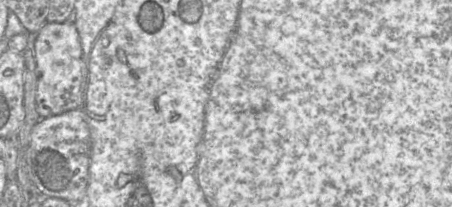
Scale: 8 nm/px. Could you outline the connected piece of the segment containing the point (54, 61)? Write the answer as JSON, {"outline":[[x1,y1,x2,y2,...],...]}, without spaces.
{"outline":[[73,20,46,22,32,35,31,47,37,67,36,109,39,116,47,118,80,108,84,61,80,36]]}

